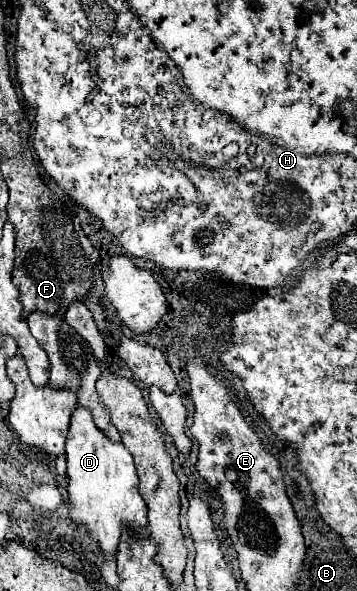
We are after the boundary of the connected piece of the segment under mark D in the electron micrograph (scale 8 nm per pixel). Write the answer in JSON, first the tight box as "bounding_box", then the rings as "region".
{"bounding_box":[67,404,147,560],"region":[[[77,404],[71,414],[67,434],[67,482],[69,482],[69,512],[71,518],[83,524],[99,542],[105,560],[115,558],[121,522],[141,532],[147,526],[147,504],[139,494],[139,478],[133,456],[123,442],[109,440],[95,424],[89,408]]]}

